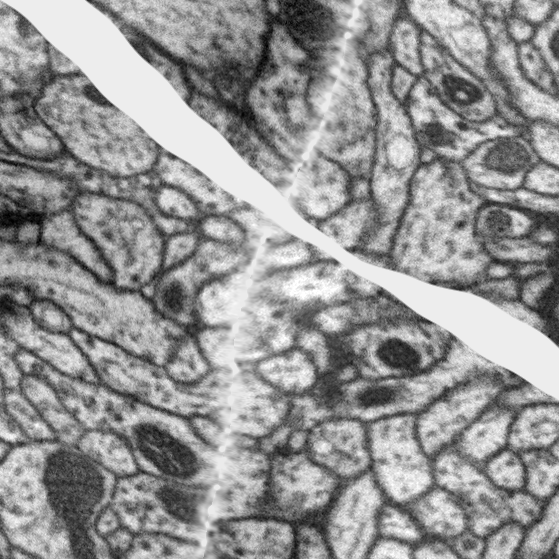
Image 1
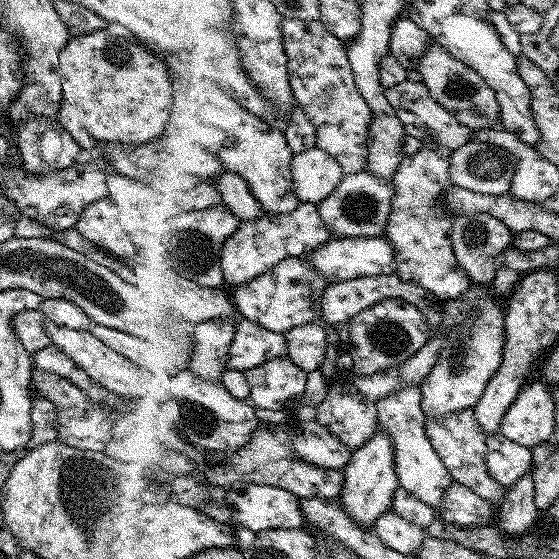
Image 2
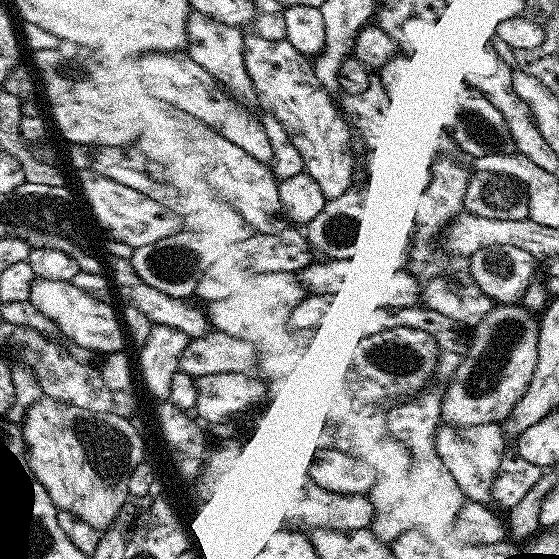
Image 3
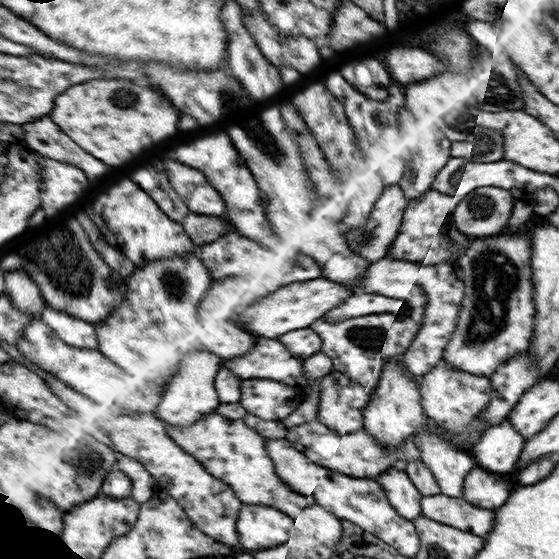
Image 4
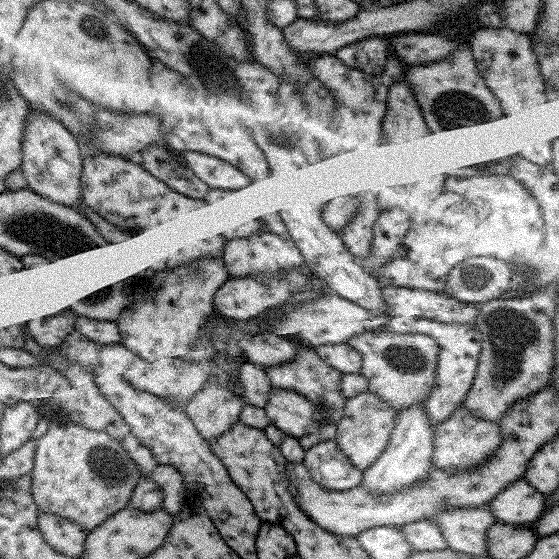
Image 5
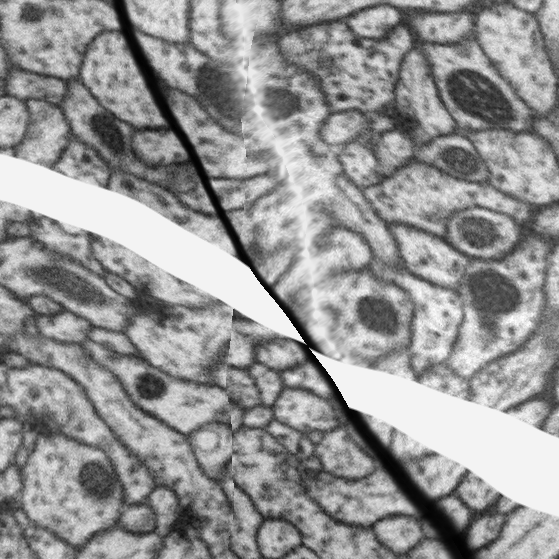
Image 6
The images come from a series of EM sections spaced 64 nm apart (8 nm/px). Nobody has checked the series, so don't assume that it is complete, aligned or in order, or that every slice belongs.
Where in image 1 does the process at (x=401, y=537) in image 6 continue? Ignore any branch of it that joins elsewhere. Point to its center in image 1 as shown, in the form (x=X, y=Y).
(x=390, y=554)

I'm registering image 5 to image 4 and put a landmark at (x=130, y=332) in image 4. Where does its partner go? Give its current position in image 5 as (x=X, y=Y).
(x=152, y=325)

